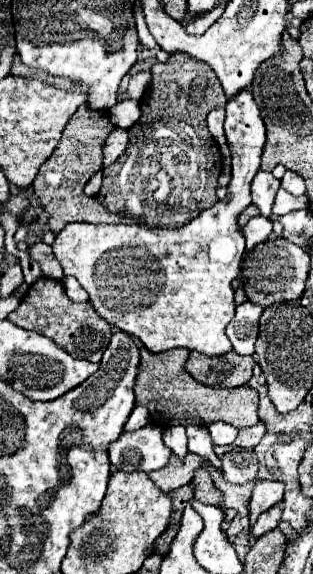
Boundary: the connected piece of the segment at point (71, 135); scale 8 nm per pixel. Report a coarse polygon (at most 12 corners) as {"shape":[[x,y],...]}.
{"shape":[[108,111],[68,121],[32,185],[58,235],[66,223],[138,223],[84,195],[102,169]]}

